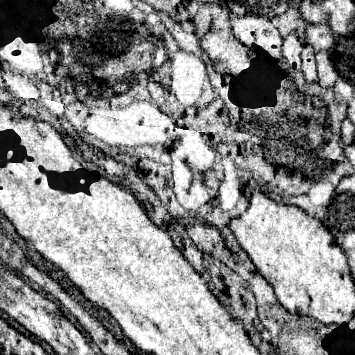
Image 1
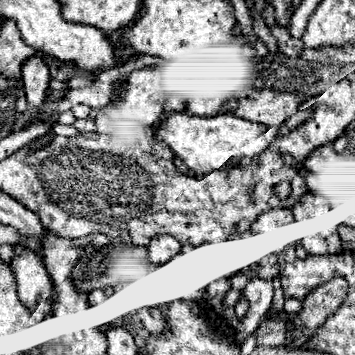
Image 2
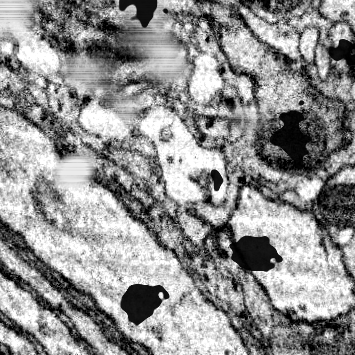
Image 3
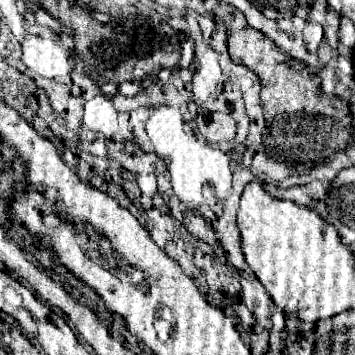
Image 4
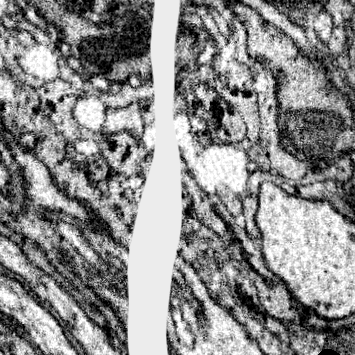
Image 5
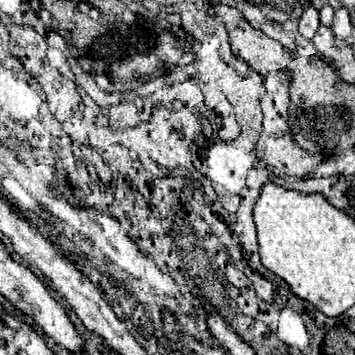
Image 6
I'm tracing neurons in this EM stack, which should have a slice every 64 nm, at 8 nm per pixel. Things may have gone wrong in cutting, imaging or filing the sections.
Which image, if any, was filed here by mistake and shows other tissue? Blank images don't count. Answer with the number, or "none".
2

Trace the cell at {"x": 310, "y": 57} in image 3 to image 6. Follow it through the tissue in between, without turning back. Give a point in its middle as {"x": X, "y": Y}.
{"x": 309, "y": 22}

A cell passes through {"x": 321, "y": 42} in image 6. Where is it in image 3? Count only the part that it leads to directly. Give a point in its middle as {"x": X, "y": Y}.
{"x": 323, "y": 54}

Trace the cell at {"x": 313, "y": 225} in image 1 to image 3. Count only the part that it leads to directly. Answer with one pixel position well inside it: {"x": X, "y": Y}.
{"x": 292, "y": 255}

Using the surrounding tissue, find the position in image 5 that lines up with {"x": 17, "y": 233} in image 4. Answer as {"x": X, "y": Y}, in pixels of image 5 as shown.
{"x": 3, "y": 234}

